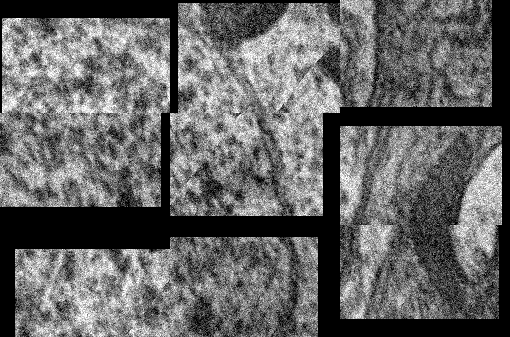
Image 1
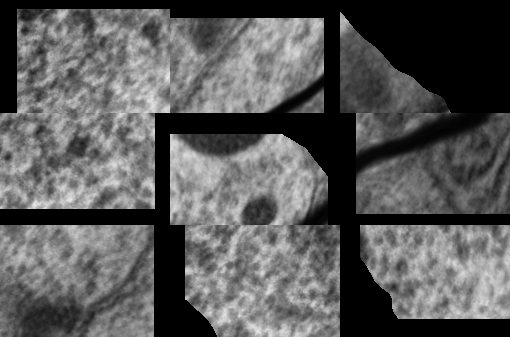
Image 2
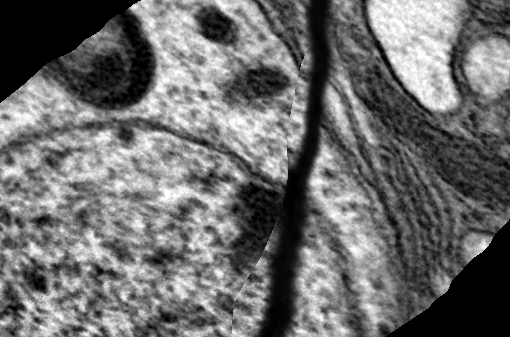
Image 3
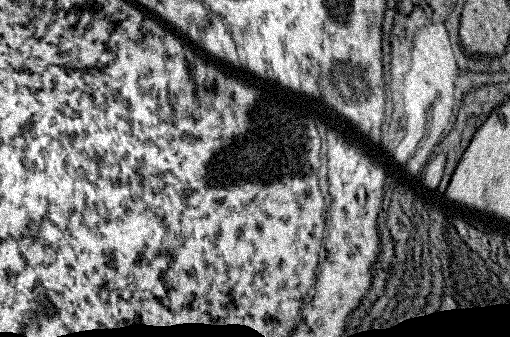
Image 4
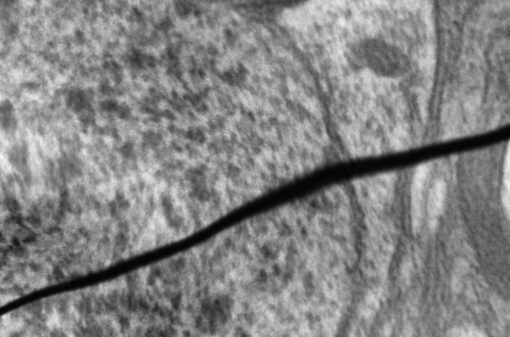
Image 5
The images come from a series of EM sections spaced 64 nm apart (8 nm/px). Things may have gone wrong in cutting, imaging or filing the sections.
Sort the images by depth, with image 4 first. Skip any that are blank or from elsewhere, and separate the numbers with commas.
4, 3, 2, 5, 1

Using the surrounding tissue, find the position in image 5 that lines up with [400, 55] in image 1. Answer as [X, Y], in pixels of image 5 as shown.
[459, 53]

